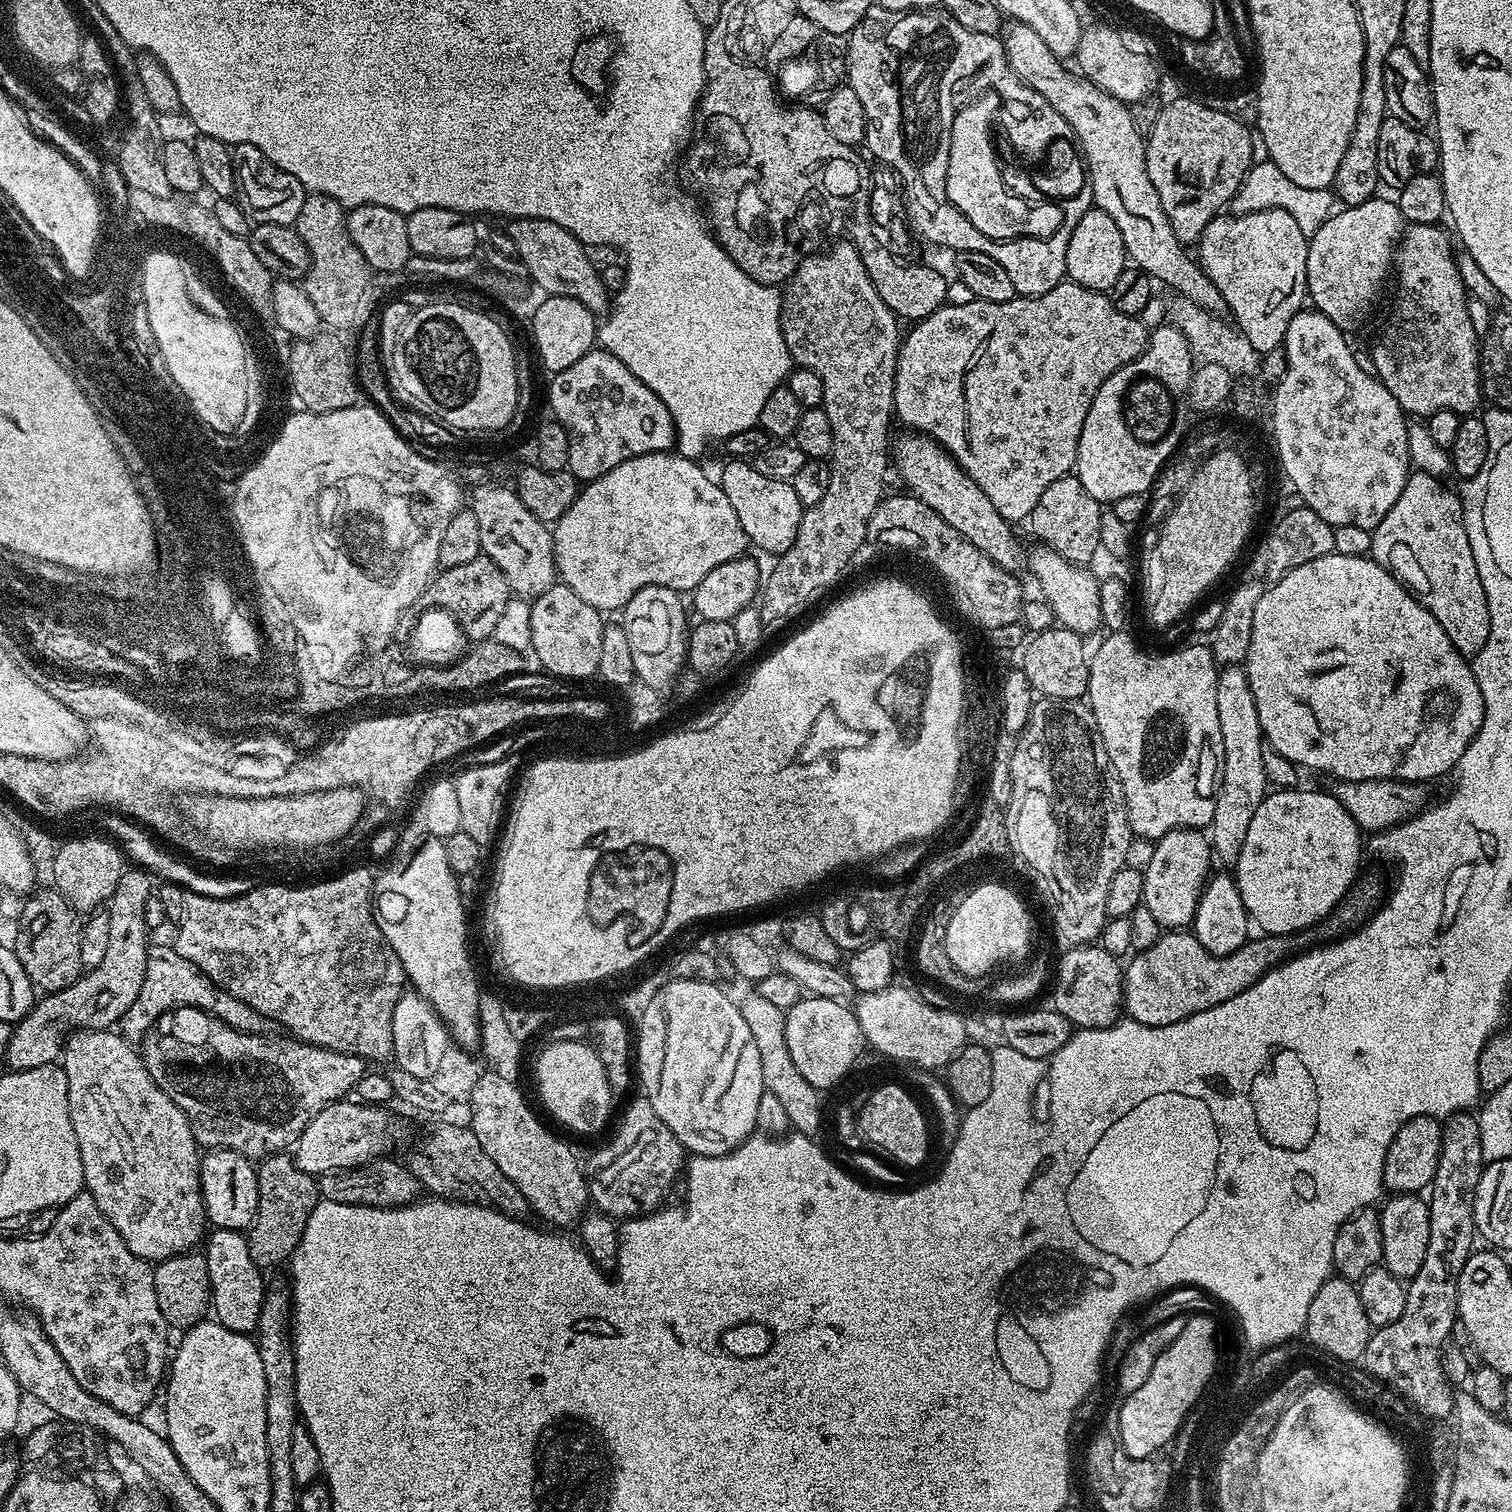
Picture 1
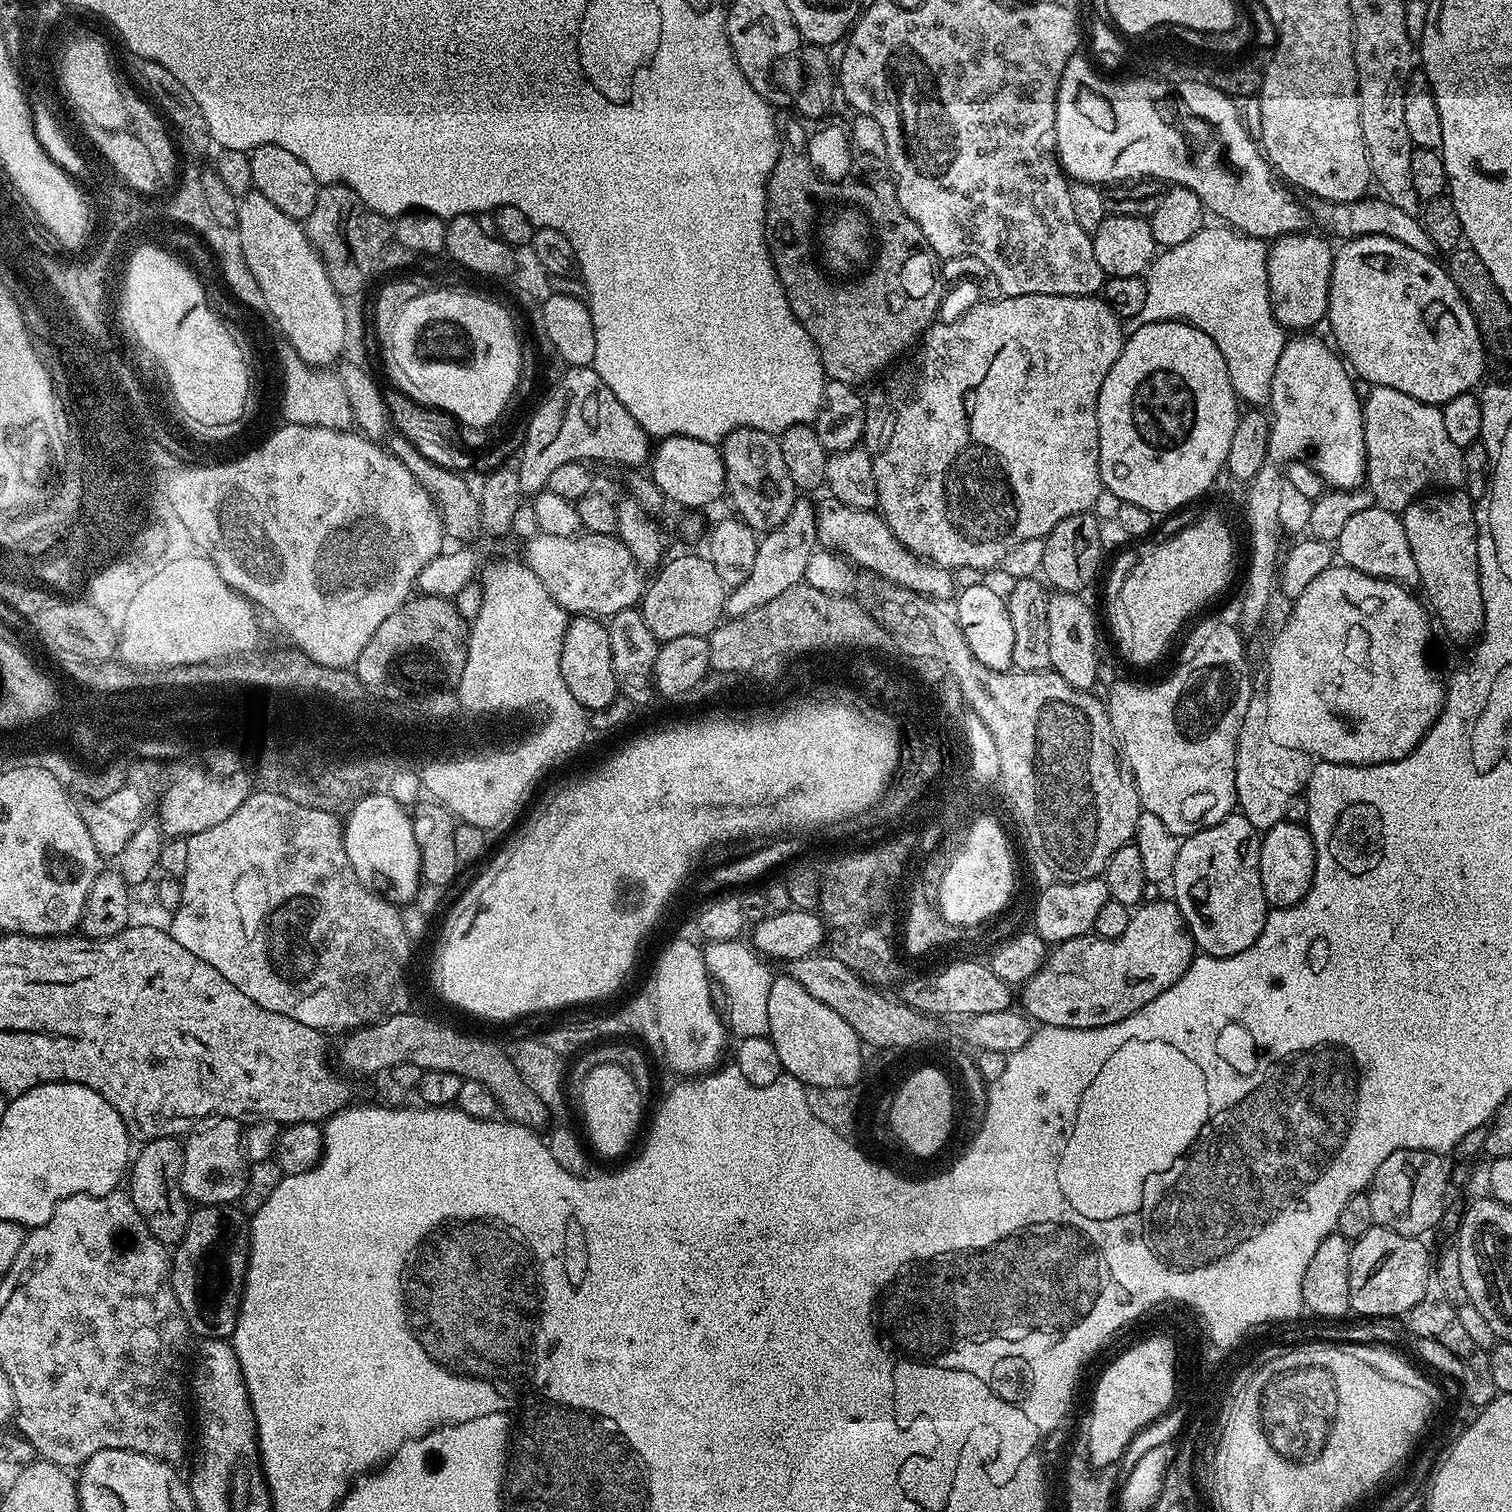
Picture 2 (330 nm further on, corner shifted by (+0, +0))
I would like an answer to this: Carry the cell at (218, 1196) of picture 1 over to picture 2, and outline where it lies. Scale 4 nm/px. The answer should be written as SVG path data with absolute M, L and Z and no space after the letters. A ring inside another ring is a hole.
M217 1116L197 1123L183 1141L184 1161L180 1185L193 1205L235 1205L248 1188L249 1161L244 1155L244 1133L241 1121L229 1116Z

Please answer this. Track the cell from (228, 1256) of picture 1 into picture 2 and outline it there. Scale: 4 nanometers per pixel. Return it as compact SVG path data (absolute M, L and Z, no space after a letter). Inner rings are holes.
M206 1204L197 1207L188 1217L186 1234L182 1234L170 1256L172 1289L178 1298L178 1306L188 1323L193 1337L204 1340L228 1340L238 1322L240 1303L244 1297L244 1279L248 1273L250 1247L250 1220L239 1207L231 1204Z

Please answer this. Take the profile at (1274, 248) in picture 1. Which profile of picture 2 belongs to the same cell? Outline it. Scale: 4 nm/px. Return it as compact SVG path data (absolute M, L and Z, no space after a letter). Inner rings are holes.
M1293 234L1281 236L1271 241L1268 249L1268 289L1272 299L1272 309L1276 320L1286 330L1312 330L1316 323L1323 321L1328 314L1328 295L1330 294L1330 274L1332 273L1333 245L1328 245L1320 236Z

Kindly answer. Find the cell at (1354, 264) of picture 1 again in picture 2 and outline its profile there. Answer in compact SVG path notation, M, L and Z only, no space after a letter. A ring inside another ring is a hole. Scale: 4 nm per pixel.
M1354 236L1340 246L1332 257L1326 324L1332 327L1335 347L1347 367L1361 381L1364 379L1365 385L1390 386L1390 390L1402 390L1402 394L1410 394L1418 402L1437 406L1458 398L1458 394L1479 389L1486 365L1482 334L1447 267L1439 259L1420 254L1386 236Z

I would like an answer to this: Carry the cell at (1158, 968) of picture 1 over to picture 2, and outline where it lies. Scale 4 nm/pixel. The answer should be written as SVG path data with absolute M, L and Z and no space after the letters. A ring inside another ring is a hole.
M1167 899L1141 903L1132 912L1130 926L1126 926L1126 931L1118 934L1118 938L1111 940L1089 934L1055 945L1045 955L1043 966L1019 989L1019 1007L1033 1021L1049 1028L1097 1028L1122 1022L1122 1018L1130 1018L1130 1014L1142 1010L1146 1002L1154 1002L1162 990L1170 990L1170 986L1186 974L1192 957L1198 952L1175 899Z

